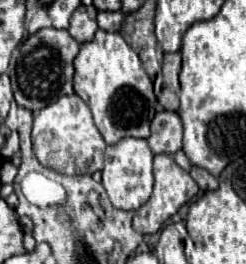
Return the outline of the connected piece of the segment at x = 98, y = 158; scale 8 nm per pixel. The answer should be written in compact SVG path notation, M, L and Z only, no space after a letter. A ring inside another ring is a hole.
M77 94L63 96L39 110L33 122L31 138L35 156L43 166L51 170L63 174L93 174L97 170L103 170L103 154L107 144L93 124L89 106Z

